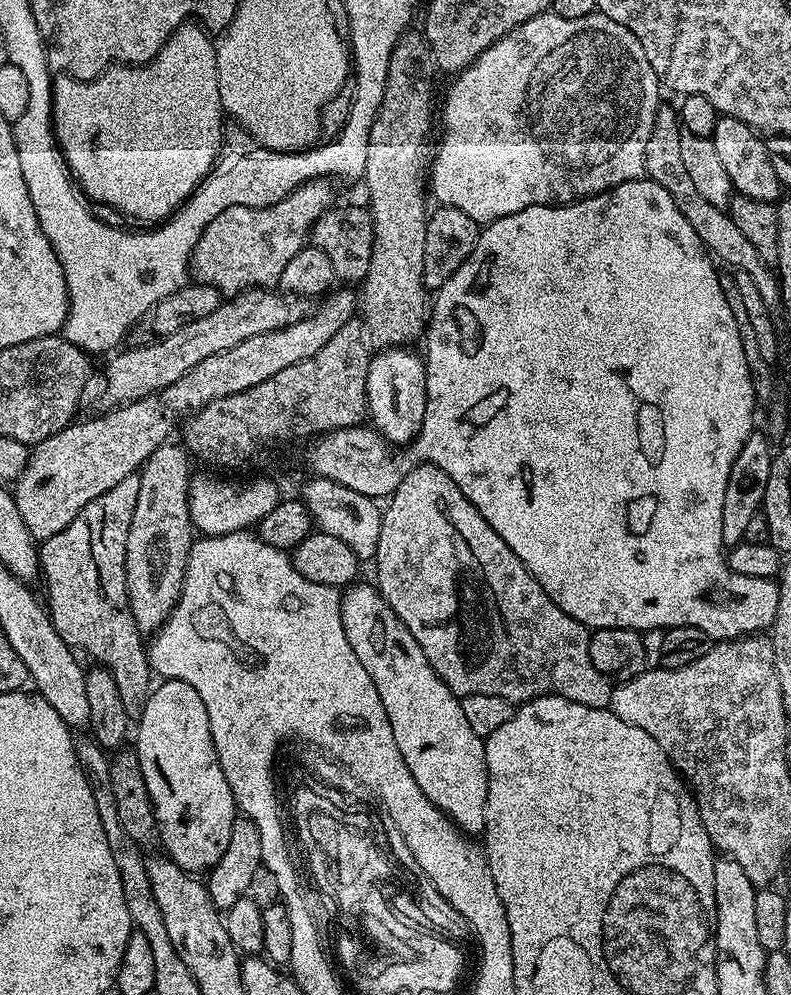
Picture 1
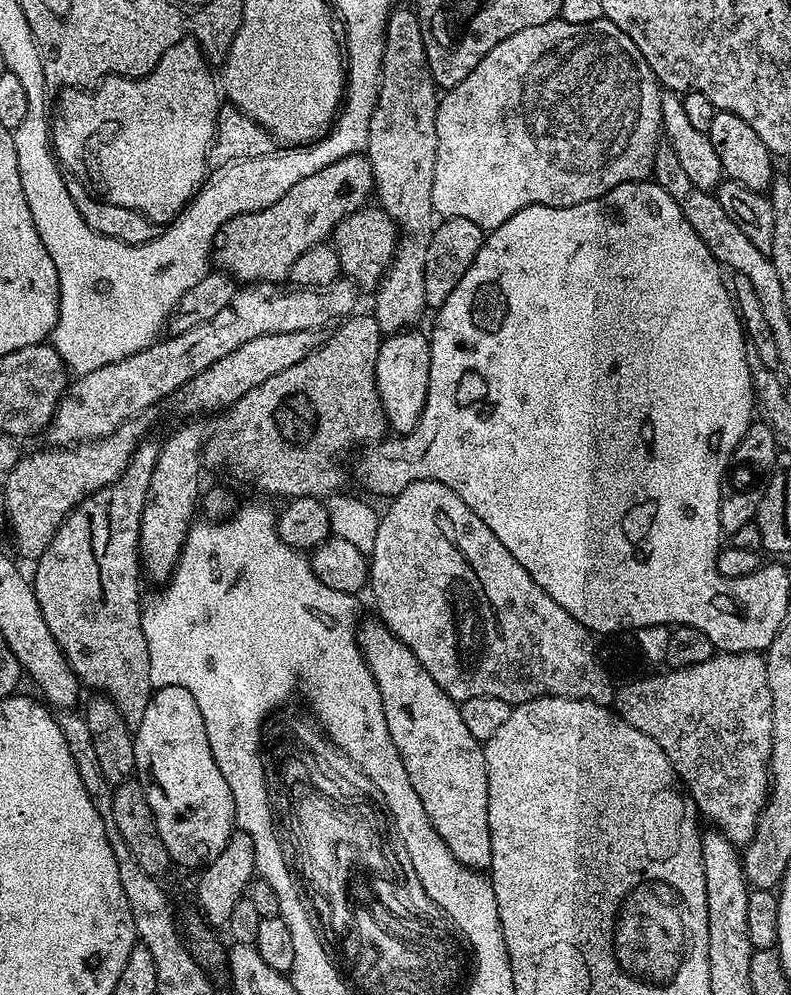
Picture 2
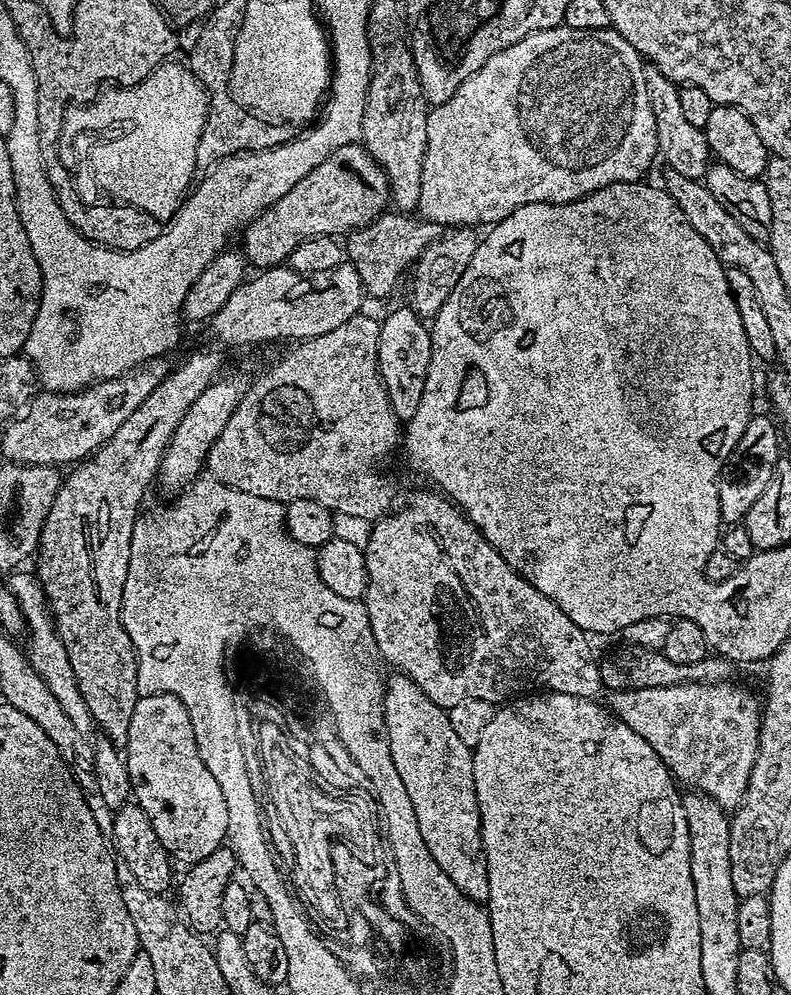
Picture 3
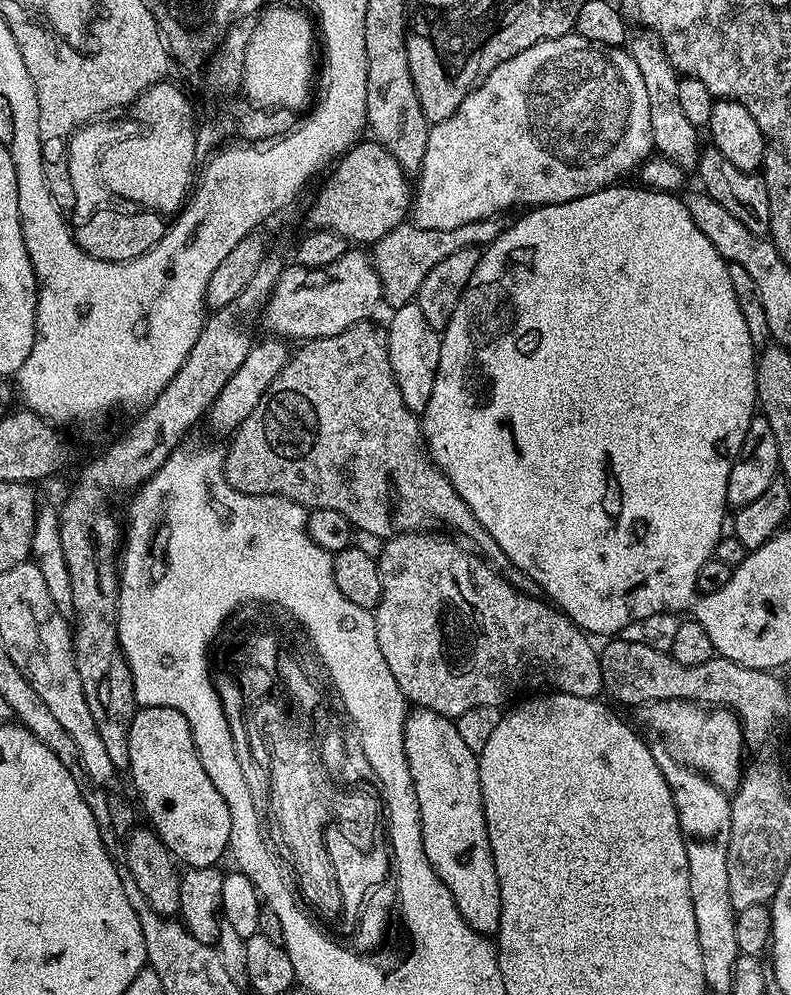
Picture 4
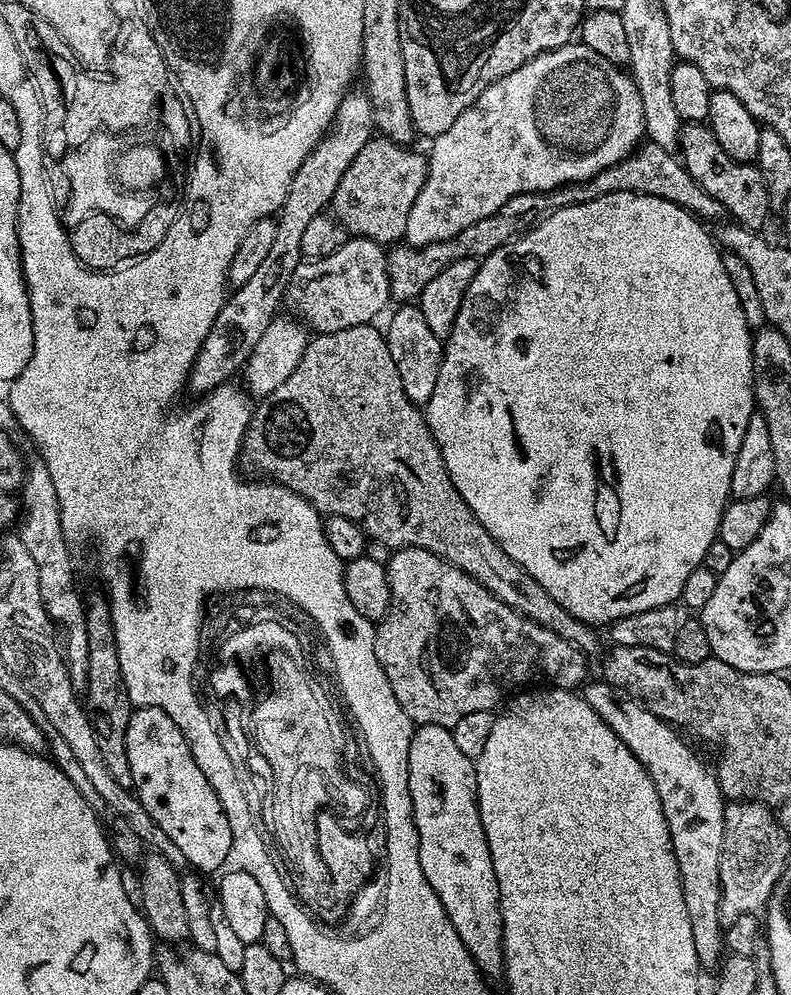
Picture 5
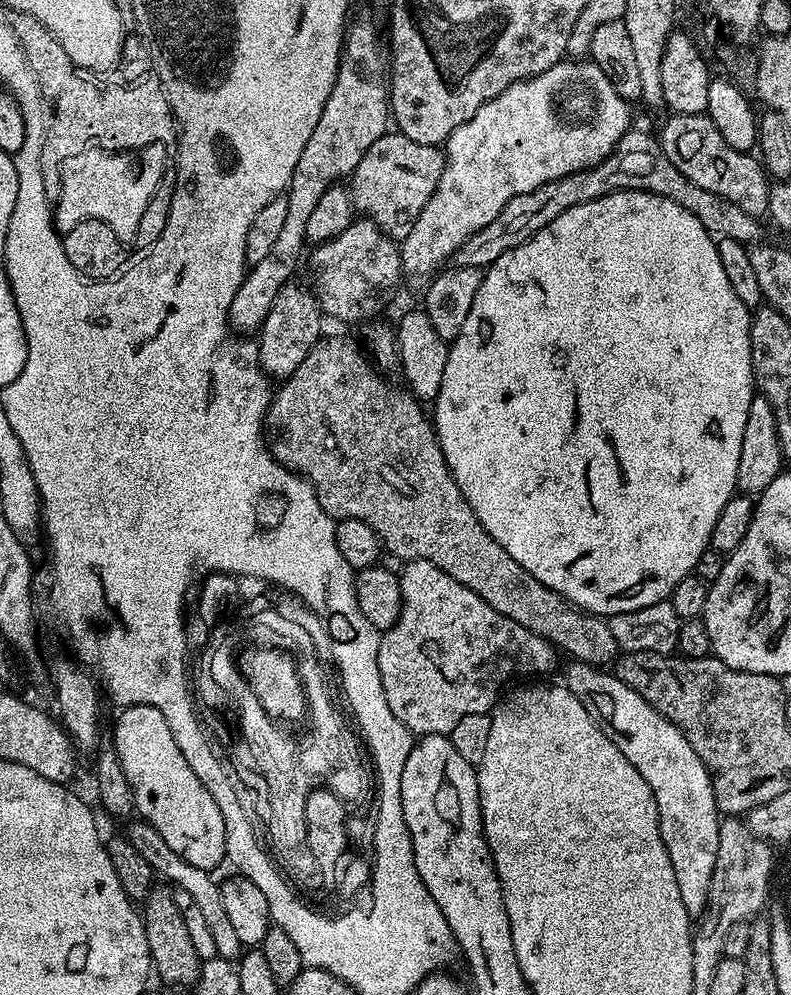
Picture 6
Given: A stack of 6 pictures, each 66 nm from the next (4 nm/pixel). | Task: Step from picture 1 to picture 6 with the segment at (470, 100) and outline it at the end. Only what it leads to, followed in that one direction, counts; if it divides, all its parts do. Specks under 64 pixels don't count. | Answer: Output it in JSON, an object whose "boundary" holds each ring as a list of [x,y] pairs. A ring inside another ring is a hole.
{"boundary":[[[591,58],[562,59],[550,66],[550,70],[510,85],[502,94],[483,104],[474,118],[462,122],[443,145],[442,178],[418,222],[414,222],[414,230],[410,230],[399,245],[403,275],[412,279],[414,287],[423,289],[474,233],[502,214],[502,206],[506,206],[510,198],[530,194],[538,190],[538,186],[554,182],[554,178],[566,178],[566,174],[602,162],[633,127],[632,112],[628,108],[631,108],[629,101],[621,96],[612,79]]]}

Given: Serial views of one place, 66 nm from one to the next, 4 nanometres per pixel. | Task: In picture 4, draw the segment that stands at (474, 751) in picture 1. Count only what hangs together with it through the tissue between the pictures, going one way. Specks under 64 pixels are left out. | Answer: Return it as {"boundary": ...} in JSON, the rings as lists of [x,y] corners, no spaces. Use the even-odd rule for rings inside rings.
{"boundary":[[[419,706],[405,715],[404,749],[420,811],[426,858],[450,890],[464,921],[481,934],[499,933],[500,887],[484,817],[477,753],[462,742],[462,734],[449,717]]]}

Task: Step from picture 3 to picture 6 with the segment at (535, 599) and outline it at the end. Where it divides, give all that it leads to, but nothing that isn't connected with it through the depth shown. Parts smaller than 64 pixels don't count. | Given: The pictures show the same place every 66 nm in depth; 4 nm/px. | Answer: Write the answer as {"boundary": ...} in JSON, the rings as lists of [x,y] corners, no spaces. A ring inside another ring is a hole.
{"boundary":[[[409,560],[403,565],[403,568],[404,572],[399,573],[400,589],[402,590],[402,614],[398,614],[398,622],[394,622],[391,630],[381,635],[378,646],[378,670],[382,674],[382,690],[386,690],[386,700],[390,702],[390,710],[394,710],[394,714],[407,726],[413,737],[448,736],[454,730],[454,726],[458,726],[458,722],[462,722],[462,718],[466,718],[470,714],[491,713],[501,699],[502,693],[513,683],[511,680],[515,676],[544,678],[547,677],[544,676],[547,672],[555,670],[556,656],[558,657],[556,645],[551,644],[549,640],[544,640],[538,634],[526,630],[526,626],[518,626],[518,622],[506,618],[506,614],[494,610],[494,606],[490,606],[478,594],[474,594],[474,590],[462,586],[462,582],[458,582],[454,578],[450,578],[450,574],[438,570],[438,566],[434,566],[434,562]]]}

